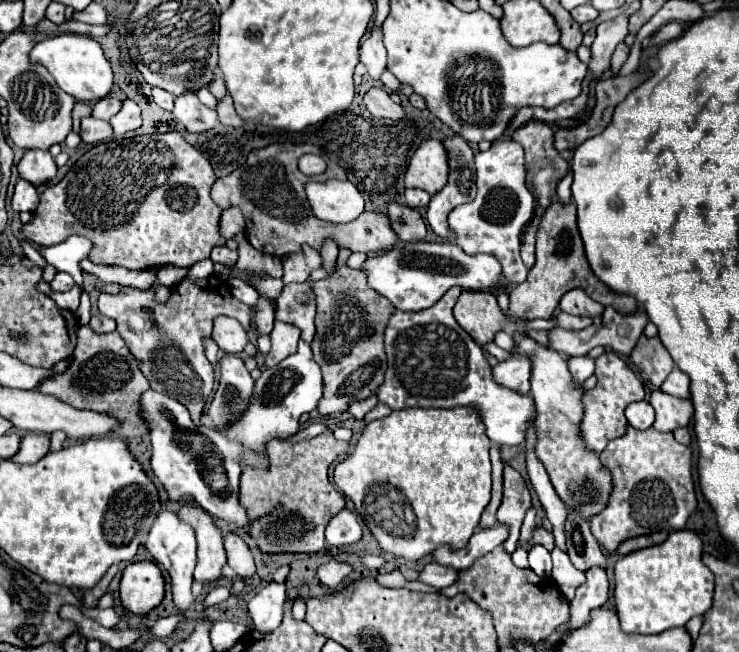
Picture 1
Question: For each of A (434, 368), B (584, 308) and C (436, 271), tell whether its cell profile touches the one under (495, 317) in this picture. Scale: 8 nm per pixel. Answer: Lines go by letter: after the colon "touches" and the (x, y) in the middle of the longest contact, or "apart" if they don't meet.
A: touches (460, 325)
B: apart
C: touches (479, 291)

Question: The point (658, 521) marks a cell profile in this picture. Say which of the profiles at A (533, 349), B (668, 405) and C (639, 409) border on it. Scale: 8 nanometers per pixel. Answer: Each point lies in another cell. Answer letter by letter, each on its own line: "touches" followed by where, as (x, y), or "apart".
A: touches (612, 483)
B: touches (662, 431)
C: touches (640, 429)

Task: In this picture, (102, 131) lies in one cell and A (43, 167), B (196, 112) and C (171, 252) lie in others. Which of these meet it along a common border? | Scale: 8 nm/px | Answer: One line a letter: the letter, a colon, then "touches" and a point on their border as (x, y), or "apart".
A: apart
B: apart
C: touches (104, 140)

